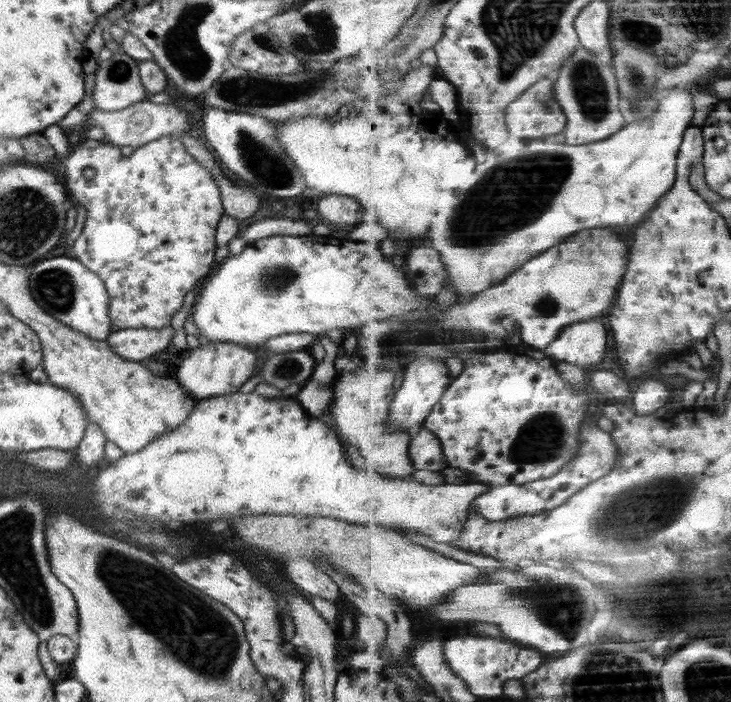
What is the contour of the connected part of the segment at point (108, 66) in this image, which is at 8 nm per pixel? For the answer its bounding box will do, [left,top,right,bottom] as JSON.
[92,52,148,111]

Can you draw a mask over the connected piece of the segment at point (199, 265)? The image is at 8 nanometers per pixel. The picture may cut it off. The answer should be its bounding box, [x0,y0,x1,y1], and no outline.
[42,125,224,330]

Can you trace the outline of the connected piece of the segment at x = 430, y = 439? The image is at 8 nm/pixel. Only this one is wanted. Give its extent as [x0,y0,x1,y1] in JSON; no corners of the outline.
[410,426,448,471]

